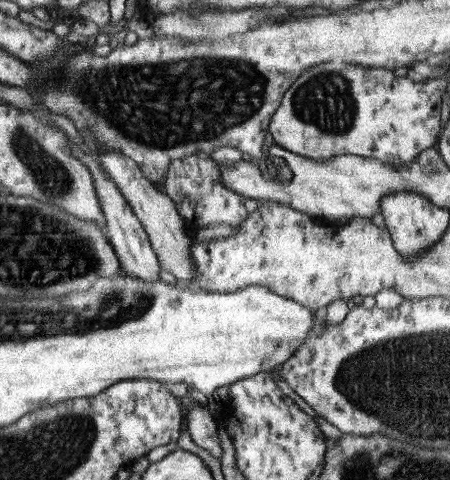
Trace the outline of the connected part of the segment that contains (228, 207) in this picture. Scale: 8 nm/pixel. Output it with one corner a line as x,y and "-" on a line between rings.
194,154
171,160
165,177
165,193
177,204
193,235
215,222
239,225
259,207
259,199
240,196
222,184
219,164
212,158
201,159

